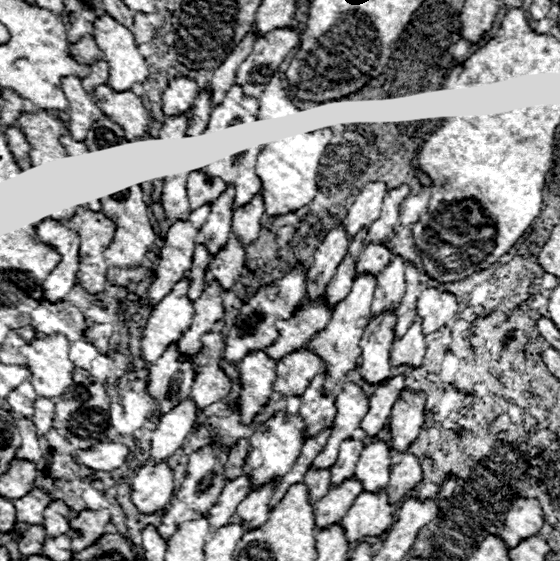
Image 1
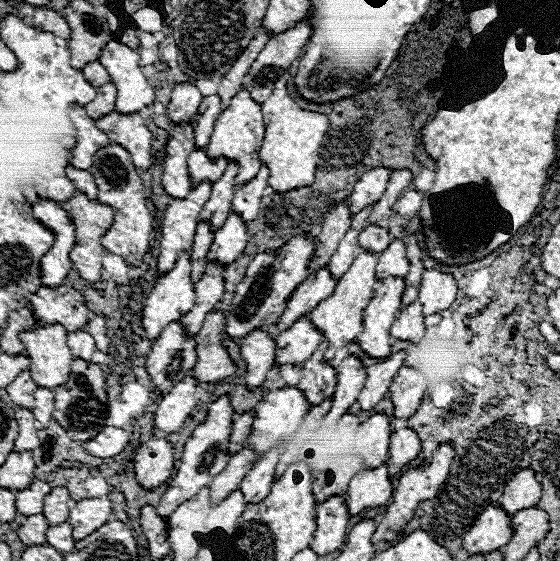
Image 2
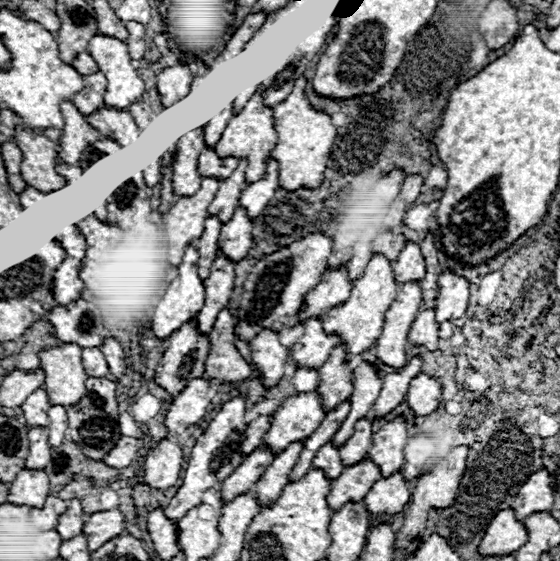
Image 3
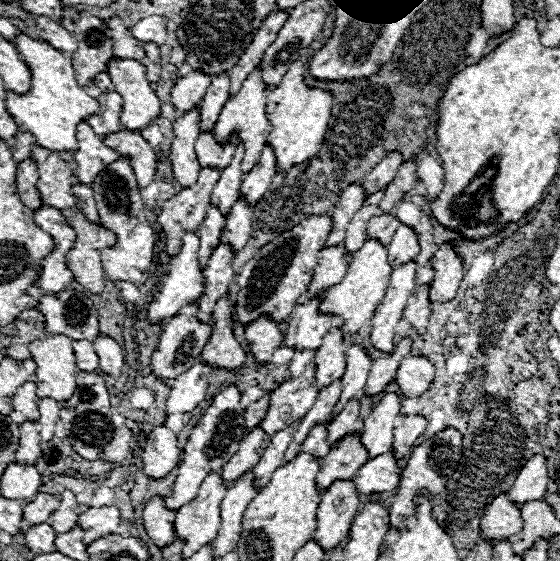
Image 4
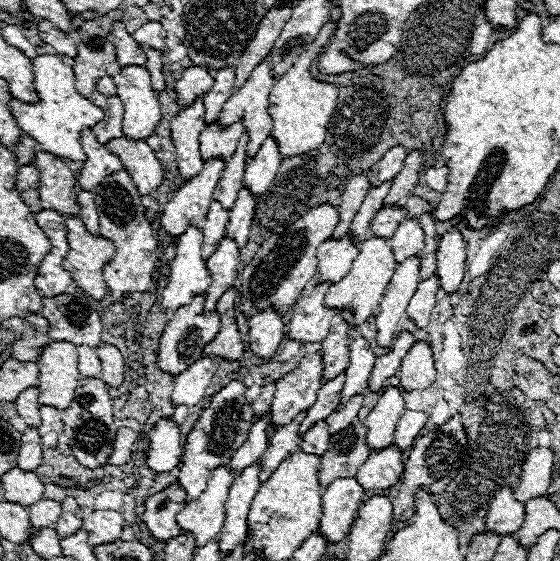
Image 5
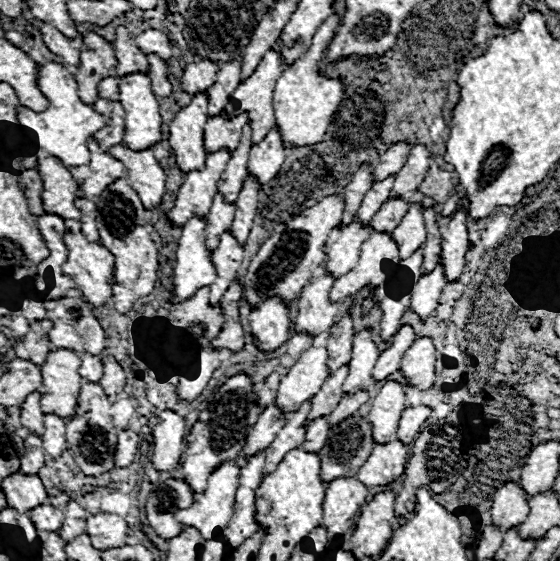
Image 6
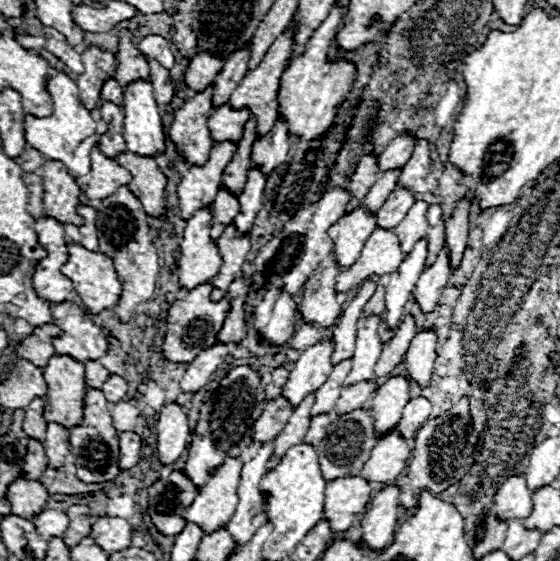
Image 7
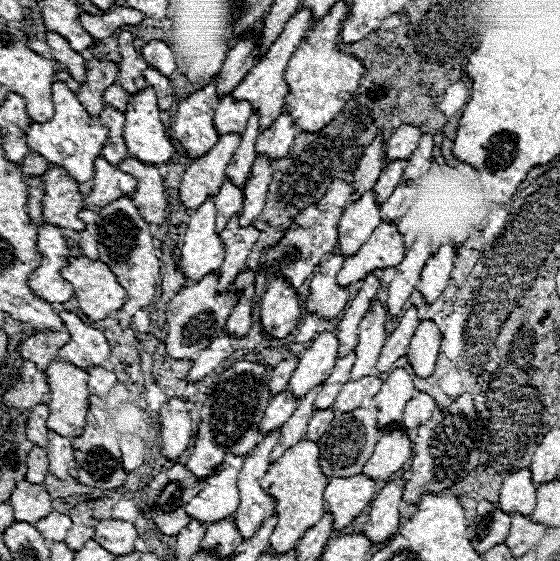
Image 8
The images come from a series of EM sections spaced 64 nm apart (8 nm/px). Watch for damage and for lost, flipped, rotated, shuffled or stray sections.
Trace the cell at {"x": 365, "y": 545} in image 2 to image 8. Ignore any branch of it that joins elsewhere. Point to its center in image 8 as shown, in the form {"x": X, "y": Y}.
{"x": 383, "y": 520}

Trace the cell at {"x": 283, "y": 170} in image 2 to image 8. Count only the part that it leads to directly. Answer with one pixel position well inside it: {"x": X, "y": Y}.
{"x": 321, "y": 80}

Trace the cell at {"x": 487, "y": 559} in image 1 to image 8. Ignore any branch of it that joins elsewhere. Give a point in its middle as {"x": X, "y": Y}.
{"x": 518, "y": 495}

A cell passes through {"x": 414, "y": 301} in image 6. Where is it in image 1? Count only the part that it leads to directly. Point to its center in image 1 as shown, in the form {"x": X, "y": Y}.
{"x": 411, "y": 350}

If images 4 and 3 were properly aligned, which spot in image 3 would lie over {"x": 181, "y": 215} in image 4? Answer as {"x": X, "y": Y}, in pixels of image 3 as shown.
{"x": 184, "y": 218}

